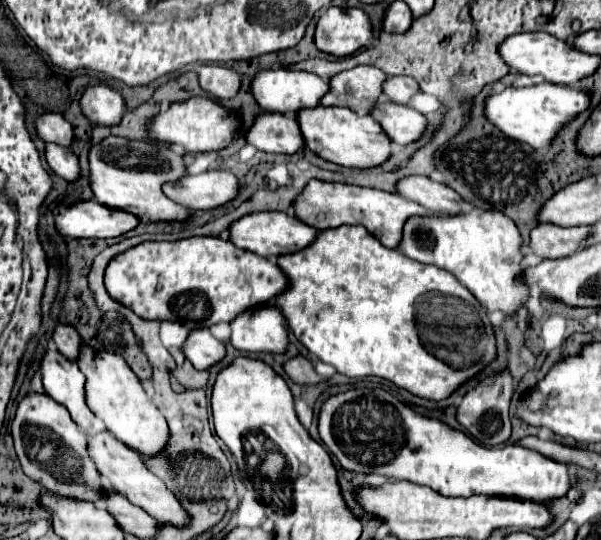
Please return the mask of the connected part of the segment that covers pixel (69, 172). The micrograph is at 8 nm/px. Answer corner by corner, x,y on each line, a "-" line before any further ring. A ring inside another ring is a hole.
46,143
46,161
50,169
58,175
64,177
66,181
74,181
80,173
78,169
78,157
70,151
70,147
60,147
56,143

